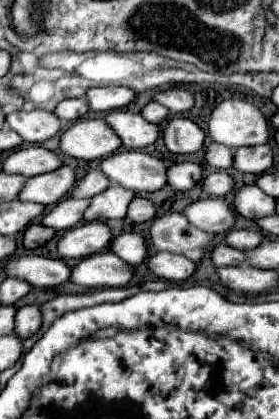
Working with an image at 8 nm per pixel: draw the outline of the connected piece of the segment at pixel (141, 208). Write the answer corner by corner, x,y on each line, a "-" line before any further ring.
136,196
136,198
130,202
130,206
128,206
126,218
130,218
132,222
138,224
138,222
148,222
148,220
152,220
154,214
156,214
154,204
152,204
150,200
142,198
142,196

